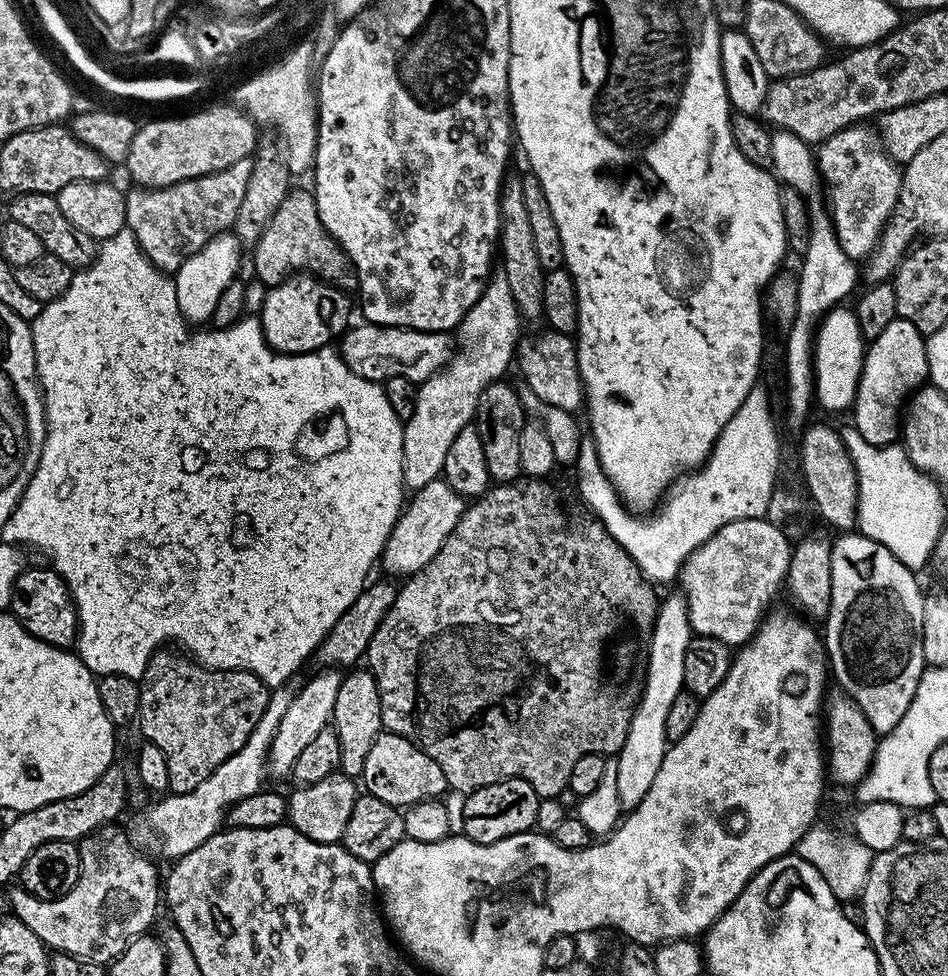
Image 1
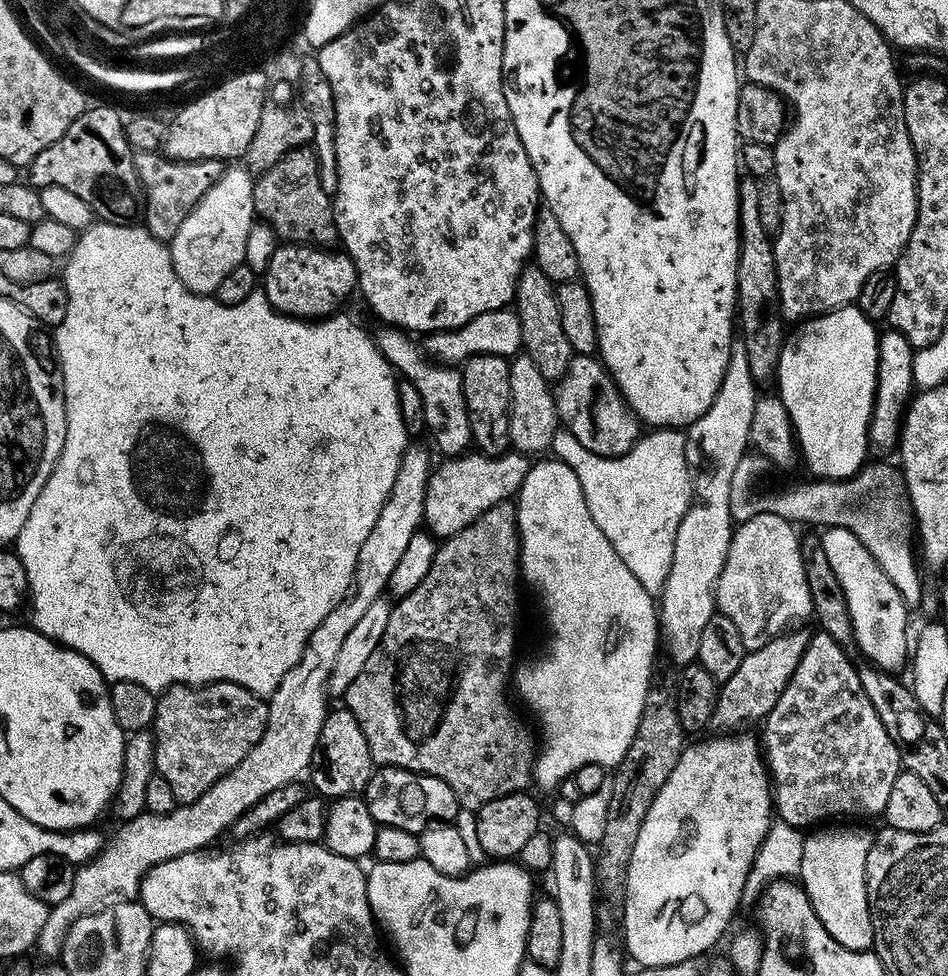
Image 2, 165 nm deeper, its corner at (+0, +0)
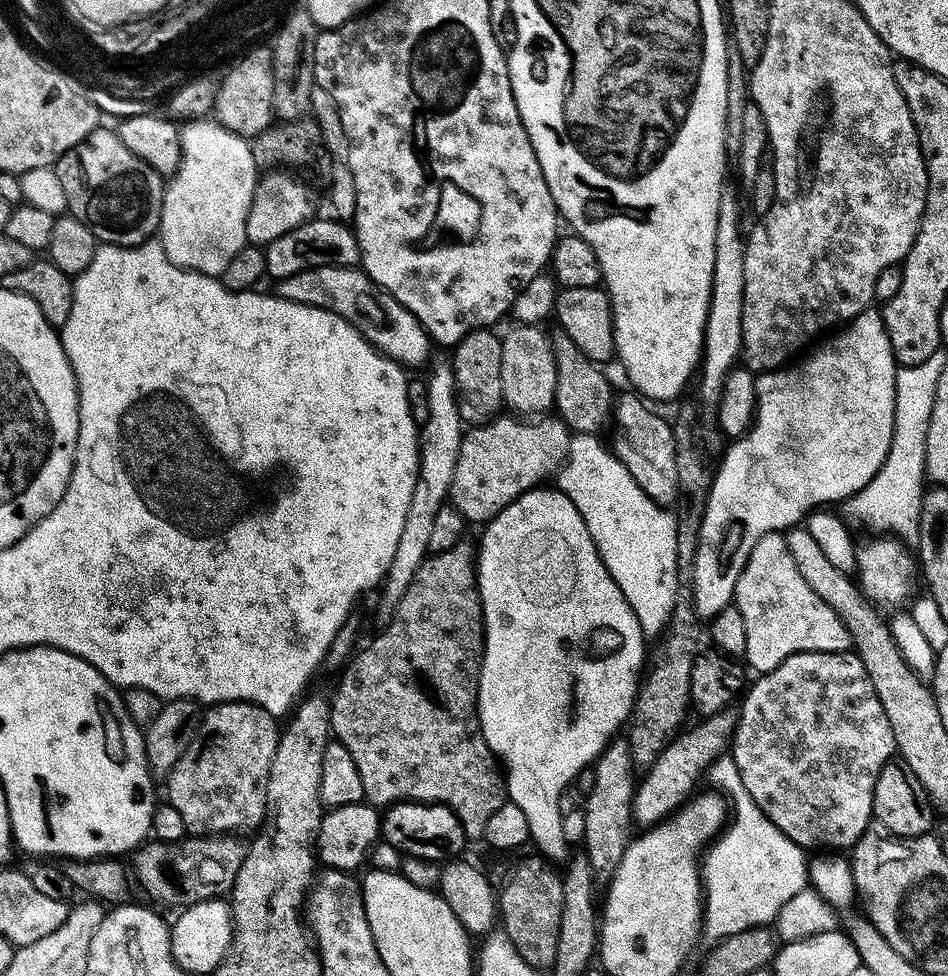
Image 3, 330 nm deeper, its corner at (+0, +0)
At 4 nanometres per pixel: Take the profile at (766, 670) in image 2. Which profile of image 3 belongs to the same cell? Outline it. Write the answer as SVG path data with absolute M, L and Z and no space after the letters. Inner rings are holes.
M733 709L709 716L699 721L700 724L689 733L689 730L679 733L660 752L655 763L645 771L636 785L636 793L632 799L632 818L637 829L647 830L663 823L687 803L693 795L692 790L698 778L701 779L708 768L725 753L732 733L735 732L736 718L737 713Z

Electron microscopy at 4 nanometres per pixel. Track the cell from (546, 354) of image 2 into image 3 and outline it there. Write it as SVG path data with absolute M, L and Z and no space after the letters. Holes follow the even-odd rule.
M556 330L551 333L552 349L554 350L554 366L556 367L556 403L554 405L559 419L573 433L590 432L603 433L603 428L609 427L614 416L614 395L612 384L608 381L605 369L586 358L578 346L574 346L570 334Z

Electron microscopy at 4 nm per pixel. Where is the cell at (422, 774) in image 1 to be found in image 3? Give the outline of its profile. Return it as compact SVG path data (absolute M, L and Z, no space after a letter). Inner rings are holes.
M401 800L383 813L380 822L383 843L394 846L404 856L417 856L437 862L459 857L466 843L460 819L444 804L422 804L415 800Z

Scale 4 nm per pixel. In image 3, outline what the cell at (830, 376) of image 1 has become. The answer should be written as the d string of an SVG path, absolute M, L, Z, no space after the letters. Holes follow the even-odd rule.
M872 311L859 312L854 319L848 321L846 326L832 334L837 334L837 336L829 335L827 337L829 340L821 348L813 347L807 353L809 356L801 364L792 362L783 368L776 369L774 372L762 372L756 376L756 415L752 418L752 425L748 427L743 436L733 439L729 443L732 445L725 450L724 457L720 460L720 469L718 467L715 469L712 477L712 488L709 490L708 500L705 501L705 514L701 520L694 582L692 583L692 601L701 621L711 621L712 617L717 616L719 612L733 603L736 595L736 583L750 558L750 550L754 550L754 546L758 546L758 538L762 538L767 532L783 534L789 528L797 527L813 510L819 509L821 506L832 506L835 500L835 504L845 501L848 497L862 490L878 474L879 468L887 457L887 451L890 450L891 434L894 430L895 380L898 365L894 354L890 350L890 338L886 334L884 317L879 311Z

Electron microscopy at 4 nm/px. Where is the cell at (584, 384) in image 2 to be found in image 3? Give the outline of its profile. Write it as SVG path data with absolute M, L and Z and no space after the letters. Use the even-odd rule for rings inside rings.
M628 392L624 397L617 399L614 404L614 428L620 431L620 437L610 444L611 451L624 463L626 470L634 478L634 482L649 498L658 505L672 506L681 499L678 484L677 463L675 461L675 438L672 433L672 425L666 419L663 420L652 408L647 408L634 393Z

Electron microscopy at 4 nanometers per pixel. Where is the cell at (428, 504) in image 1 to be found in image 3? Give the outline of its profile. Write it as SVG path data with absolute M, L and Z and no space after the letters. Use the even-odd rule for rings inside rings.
M501 414L488 424L478 424L465 431L450 493L451 504L464 515L465 521L483 525L493 520L510 502L531 488L541 487L547 476L549 479L559 472L568 459L570 430L559 418L544 419L548 418L529 422L512 414Z

